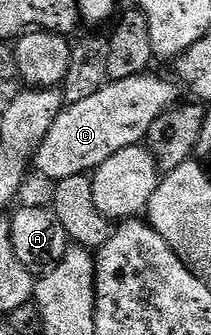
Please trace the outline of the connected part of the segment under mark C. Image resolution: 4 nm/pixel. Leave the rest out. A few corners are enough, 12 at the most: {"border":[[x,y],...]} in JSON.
{"border":[[146,71],[66,104],[37,149],[56,183],[142,144],[179,101]]}

